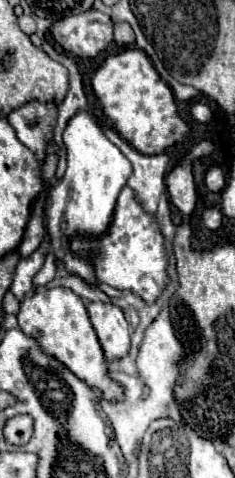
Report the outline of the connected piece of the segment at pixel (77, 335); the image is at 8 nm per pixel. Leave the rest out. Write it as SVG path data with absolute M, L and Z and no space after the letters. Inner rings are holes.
M56 287L56 289L40 289L32 297L24 297L20 303L18 325L30 339L34 339L40 345L40 349L46 355L64 363L78 379L82 379L92 389L100 389L106 401L110 403L124 401L124 385L120 385L110 377L108 361L102 353L102 345L88 319L86 305L76 293L64 287Z

